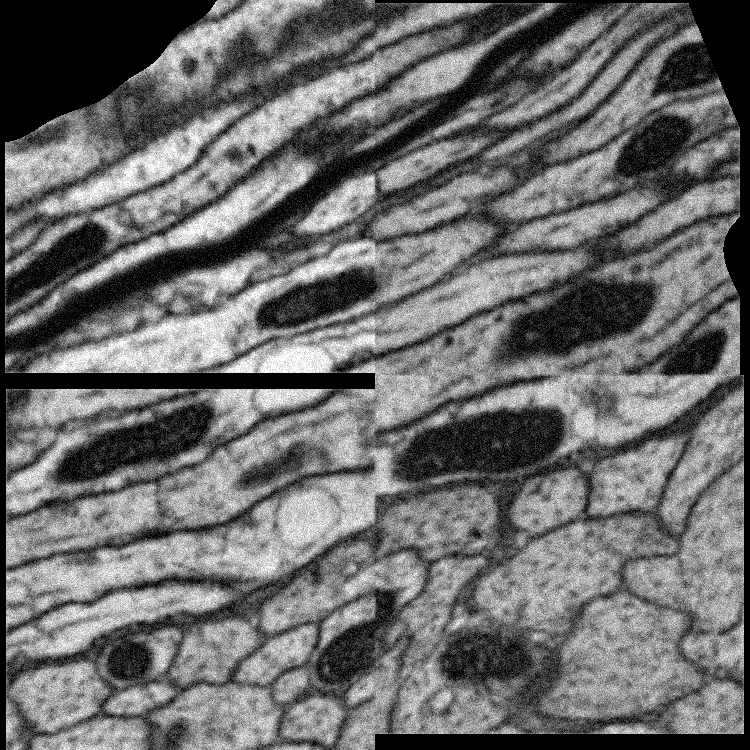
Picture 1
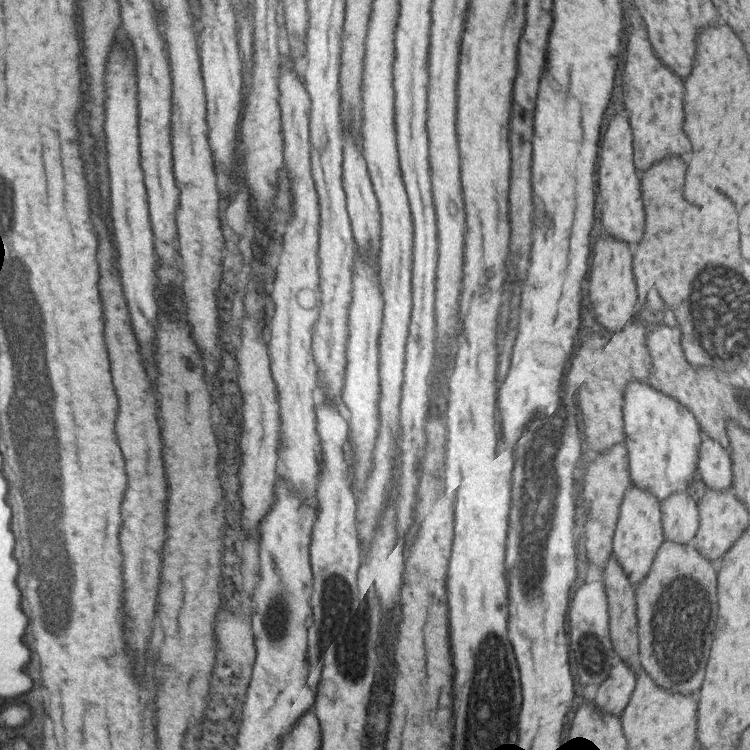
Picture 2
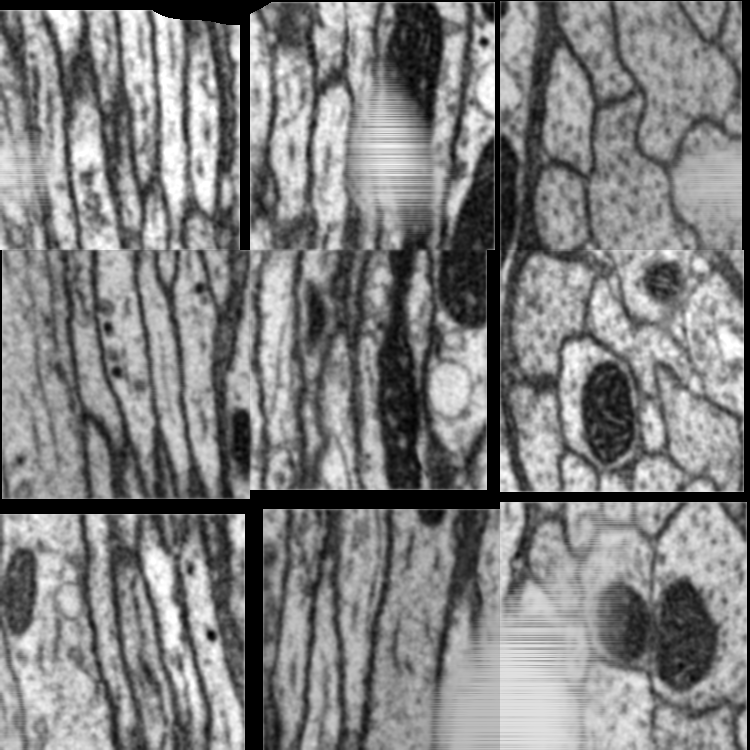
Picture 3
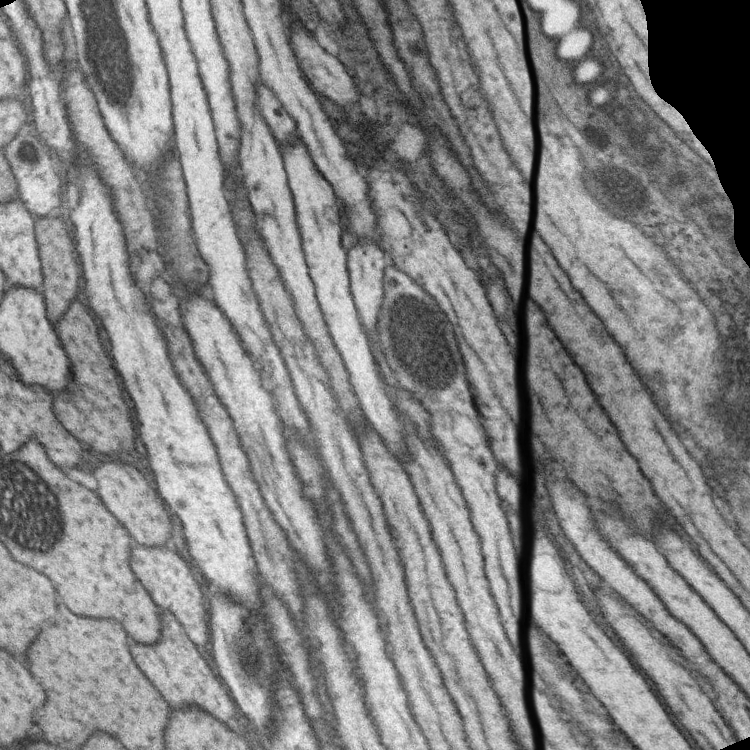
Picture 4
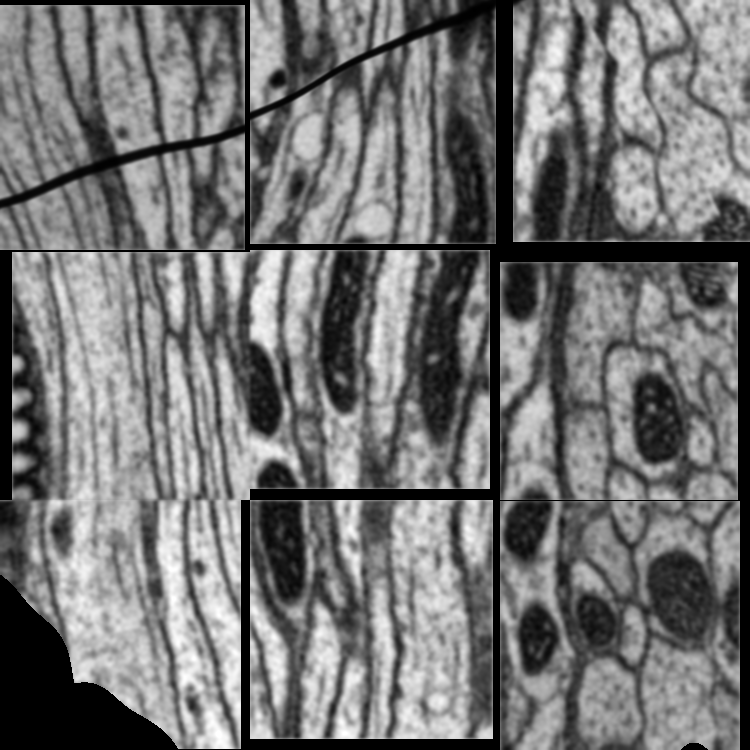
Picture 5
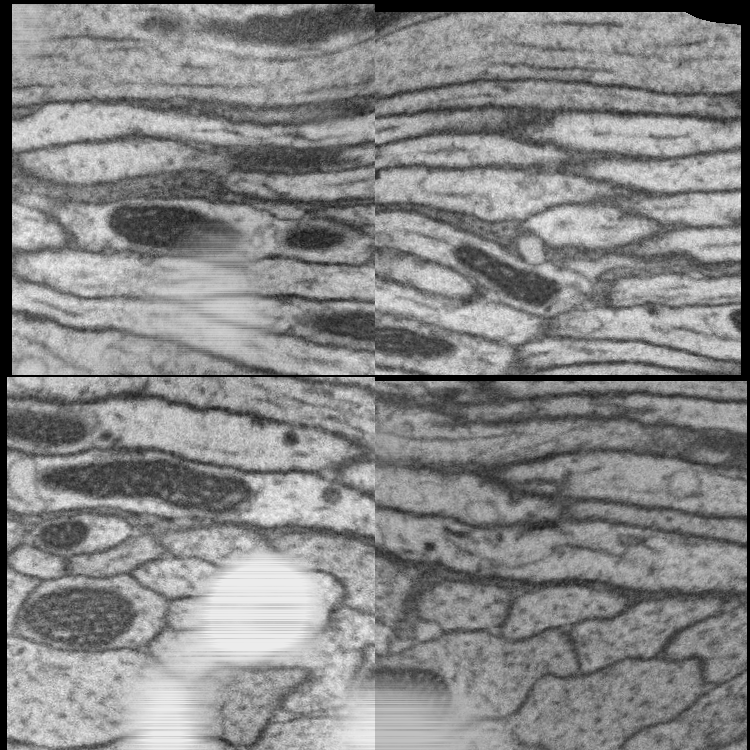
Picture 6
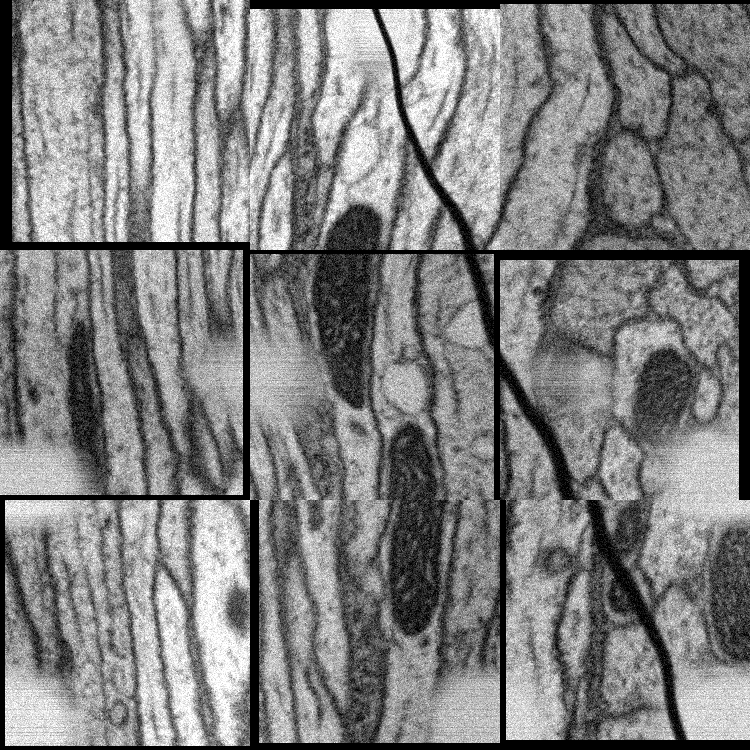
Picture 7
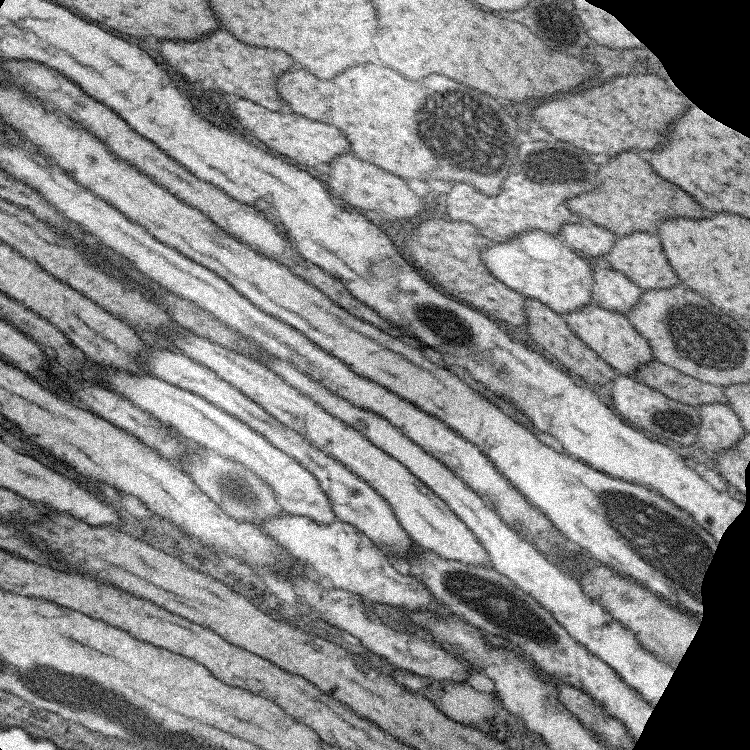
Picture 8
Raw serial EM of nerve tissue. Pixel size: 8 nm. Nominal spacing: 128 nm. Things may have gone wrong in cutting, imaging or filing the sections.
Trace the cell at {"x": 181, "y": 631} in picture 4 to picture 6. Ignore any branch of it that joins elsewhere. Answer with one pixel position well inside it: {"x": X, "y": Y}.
{"x": 646, "y": 627}

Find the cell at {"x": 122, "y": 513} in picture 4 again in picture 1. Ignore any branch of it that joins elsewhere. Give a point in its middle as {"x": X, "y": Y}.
{"x": 544, "y": 501}

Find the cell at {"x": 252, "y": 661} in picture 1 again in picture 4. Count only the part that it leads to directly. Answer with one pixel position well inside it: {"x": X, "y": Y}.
{"x": 11, "y": 239}

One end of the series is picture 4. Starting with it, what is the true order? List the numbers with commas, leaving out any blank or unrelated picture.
4, 8, 2, 6, 5, 3, 1, 7

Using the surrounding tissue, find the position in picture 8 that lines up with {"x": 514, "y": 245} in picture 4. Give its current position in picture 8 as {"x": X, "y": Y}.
{"x": 213, "y": 618}

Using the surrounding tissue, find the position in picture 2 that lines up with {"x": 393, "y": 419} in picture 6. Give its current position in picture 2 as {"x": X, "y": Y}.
{"x": 437, "y": 338}

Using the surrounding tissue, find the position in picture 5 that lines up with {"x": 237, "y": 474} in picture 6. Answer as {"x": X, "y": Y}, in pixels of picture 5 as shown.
{"x": 509, "y": 469}

